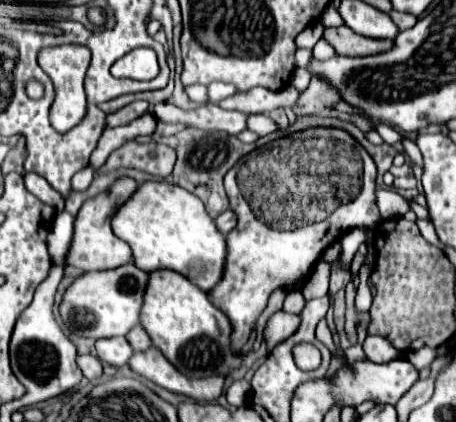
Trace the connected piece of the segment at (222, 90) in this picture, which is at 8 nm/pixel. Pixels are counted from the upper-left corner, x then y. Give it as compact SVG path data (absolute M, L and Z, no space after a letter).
M210 83L208 85L208 103L216 105L234 93L236 93L236 89L232 89L232 85L228 85L228 83Z

